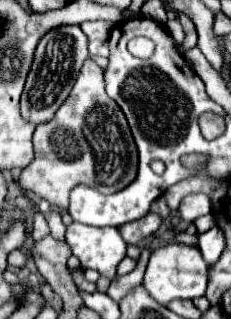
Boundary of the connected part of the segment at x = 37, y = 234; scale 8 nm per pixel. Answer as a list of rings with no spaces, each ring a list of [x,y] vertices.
[[[36,212],[33,218],[33,228],[31,232],[33,241],[39,241],[48,235],[50,235],[50,229],[47,220],[45,220],[42,213]]]

